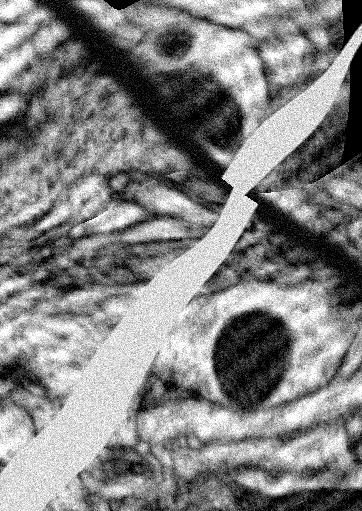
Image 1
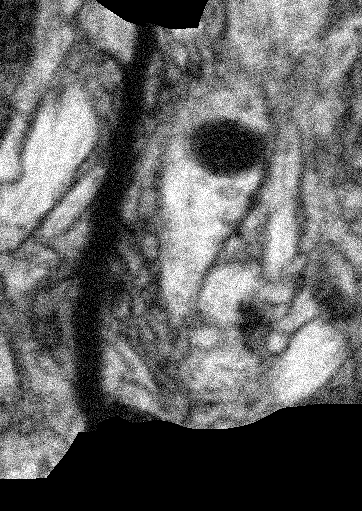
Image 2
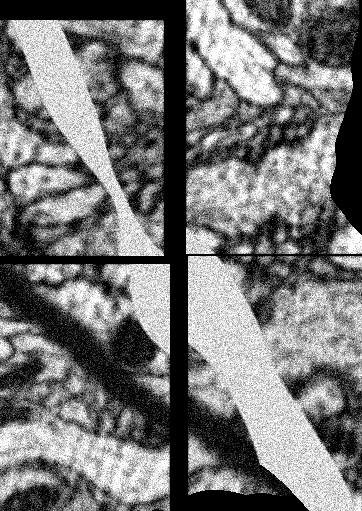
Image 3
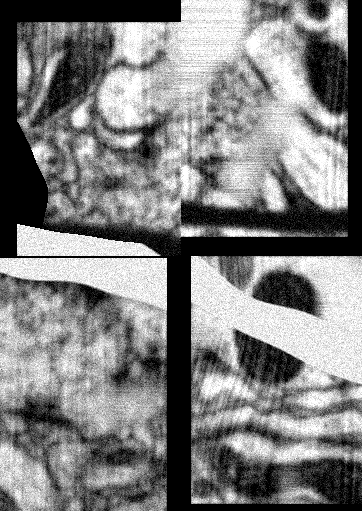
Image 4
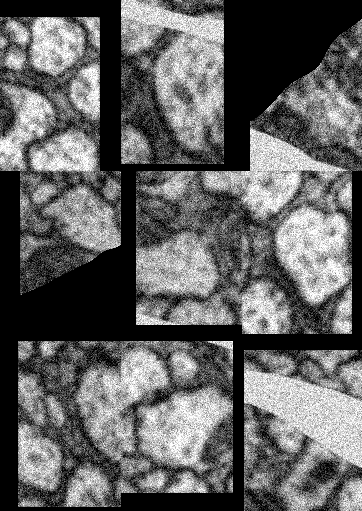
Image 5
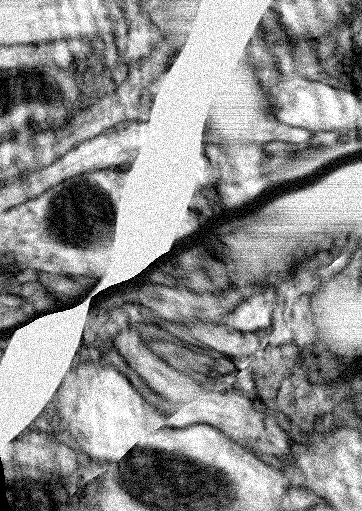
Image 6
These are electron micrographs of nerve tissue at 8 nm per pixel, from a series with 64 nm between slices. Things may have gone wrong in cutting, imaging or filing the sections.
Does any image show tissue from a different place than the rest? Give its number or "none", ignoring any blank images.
5

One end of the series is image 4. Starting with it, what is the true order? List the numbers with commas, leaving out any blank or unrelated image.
4, 1, 6, 2, 3

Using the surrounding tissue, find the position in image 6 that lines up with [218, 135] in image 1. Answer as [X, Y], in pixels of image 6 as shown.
[138, 455]

